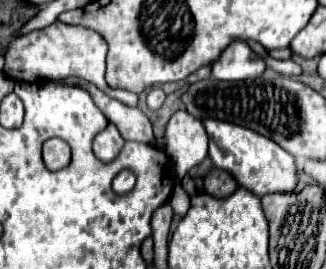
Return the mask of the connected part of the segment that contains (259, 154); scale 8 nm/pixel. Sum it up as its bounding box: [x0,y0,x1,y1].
[203,118,297,196]

